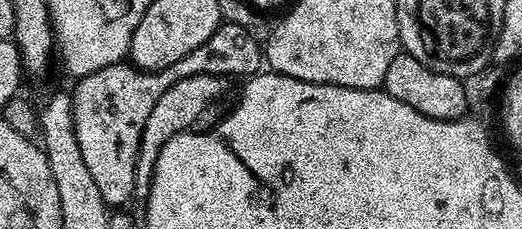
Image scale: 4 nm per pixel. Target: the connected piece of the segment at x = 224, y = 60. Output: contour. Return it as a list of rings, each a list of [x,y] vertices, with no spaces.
[[[223,23],[203,45],[196,47],[196,51],[184,55],[184,59],[176,59],[176,63],[163,69],[147,71],[136,69],[130,63],[119,63],[77,78],[75,85],[78,86],[72,89],[76,143],[80,143],[84,163],[92,179],[96,179],[96,187],[100,187],[100,195],[107,206],[125,206],[122,204],[134,196],[140,139],[144,123],[148,123],[148,114],[152,107],[156,107],[156,99],[160,99],[172,83],[180,83],[180,79],[192,75],[216,75],[227,79],[253,77],[264,65],[263,46],[254,36],[244,27]]]

